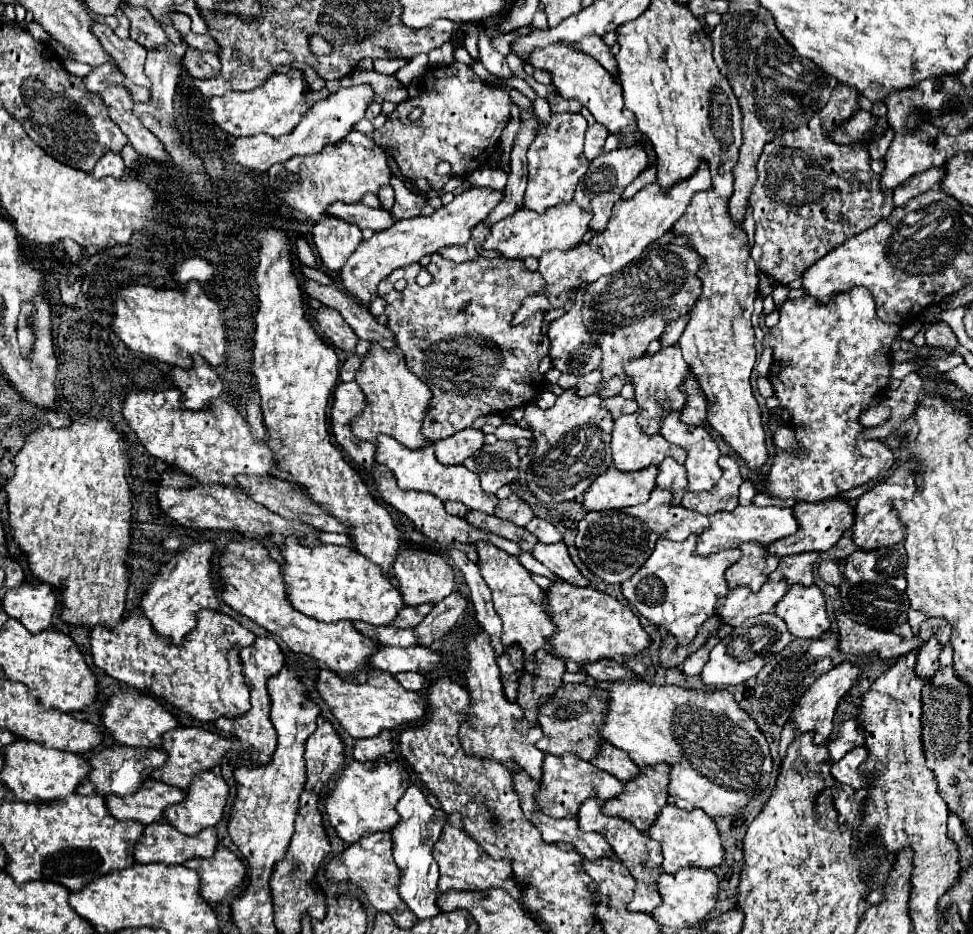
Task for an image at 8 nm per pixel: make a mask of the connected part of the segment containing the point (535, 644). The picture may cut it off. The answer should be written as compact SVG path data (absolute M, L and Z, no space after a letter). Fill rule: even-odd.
M478 541L478 565L482 571L484 581L488 583L492 591L494 609L502 619L502 643L506 647L518 645L524 651L526 669L536 669L536 651L544 647L544 643L554 635L556 627L548 613L548 605L544 599L544 591L532 581L530 573L520 565L520 561L514 555L508 555L506 551L494 547L488 541Z

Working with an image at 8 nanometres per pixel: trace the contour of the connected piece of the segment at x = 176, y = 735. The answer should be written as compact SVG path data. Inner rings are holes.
M178 727L174 731L168 731L162 739L162 749L168 753L168 761L152 771L152 779L158 779L166 785L172 785L172 787L178 787L182 791L186 791L194 779L196 773L200 771L208 771L216 765L220 765L222 757L228 753L228 749L232 747L232 741L224 735L218 735L218 733L212 733L212 731L206 731L202 727Z

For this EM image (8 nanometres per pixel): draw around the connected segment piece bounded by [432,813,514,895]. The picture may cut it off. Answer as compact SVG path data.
M458 813L448 815L448 823L442 831L442 839L434 845L434 859L440 867L440 881L438 881L438 893L448 893L452 889L490 889L500 887L512 893L514 879L512 879L512 863L508 859L492 859L486 855L478 843L466 833L462 825L462 817Z

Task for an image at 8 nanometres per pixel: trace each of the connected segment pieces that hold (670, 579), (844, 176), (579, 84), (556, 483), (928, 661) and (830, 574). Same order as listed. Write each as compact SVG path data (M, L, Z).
M690 535L680 543L666 537L658 539L654 553L646 559L642 569L622 583L622 593L630 605L650 619L650 623L666 627L682 645L688 645L696 637L702 623L714 615L716 603L728 595L730 589L724 573L742 557L740 549L700 557L694 553L696 543L698 535Z
M840 83L830 101L820 109L806 127L788 131L782 137L766 143L758 161L758 183L752 191L752 217L756 221L756 243L750 251L758 269L772 275L780 285L788 285L802 275L810 265L822 259L828 251L842 245L846 239L874 227L894 209L892 191L882 191L880 175L870 169L870 153L864 145L838 145L832 141L832 131L844 125L860 111L858 89Z
M554 45L554 47L544 47L534 51L534 59L530 59L530 65L536 69L546 69L552 73L552 83L556 85L558 93L564 99L576 99L584 107L590 109L594 119L602 123L610 133L620 133L622 135L622 145L642 145L646 151L648 147L644 145L642 133L638 133L636 123L634 123L634 113L626 109L624 97L622 97L622 87L620 83L614 81L614 77L590 55L578 51L576 47L568 45Z
M578 389L564 391L556 405L550 409L540 409L538 405L526 405L524 419L528 421L534 437L534 461L528 467L528 489L538 497L546 507L566 501L566 499L582 499L582 493L588 485L602 475L610 465L610 433L614 427L612 413L602 409L602 401L598 395L580 397Z
M932 637L924 647L918 651L918 661L916 661L916 675L922 679L932 679L934 673L940 669L938 665L938 655L942 647L936 637Z
M822 561L820 567L818 567L818 573L822 575L822 579L826 583L836 585L836 587L840 587L846 581L844 575L842 575L842 571L840 571L840 567L838 567L838 563L834 563L834 561Z

